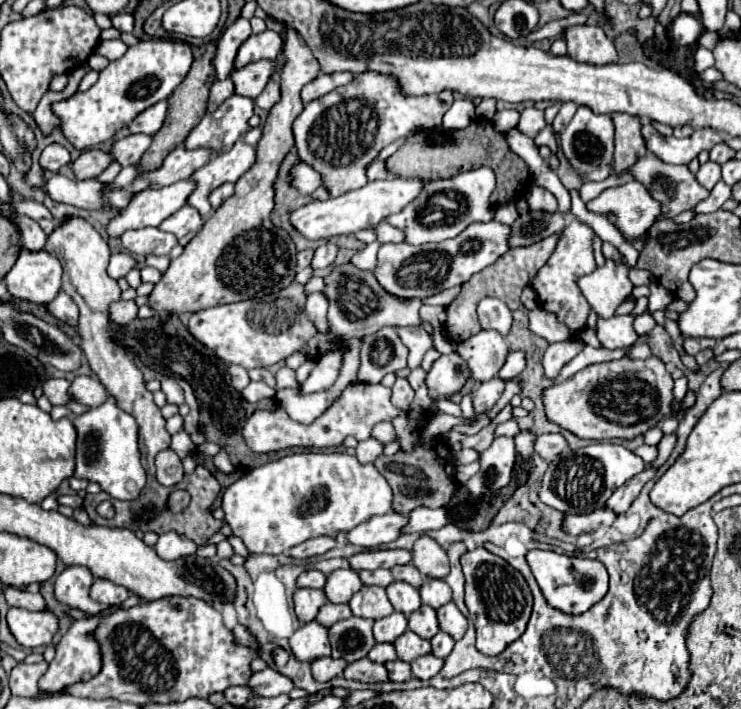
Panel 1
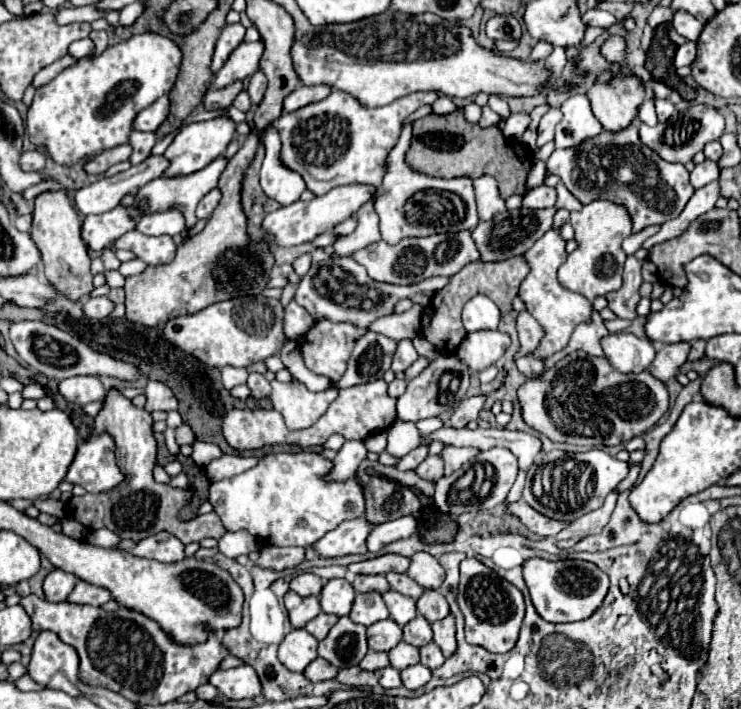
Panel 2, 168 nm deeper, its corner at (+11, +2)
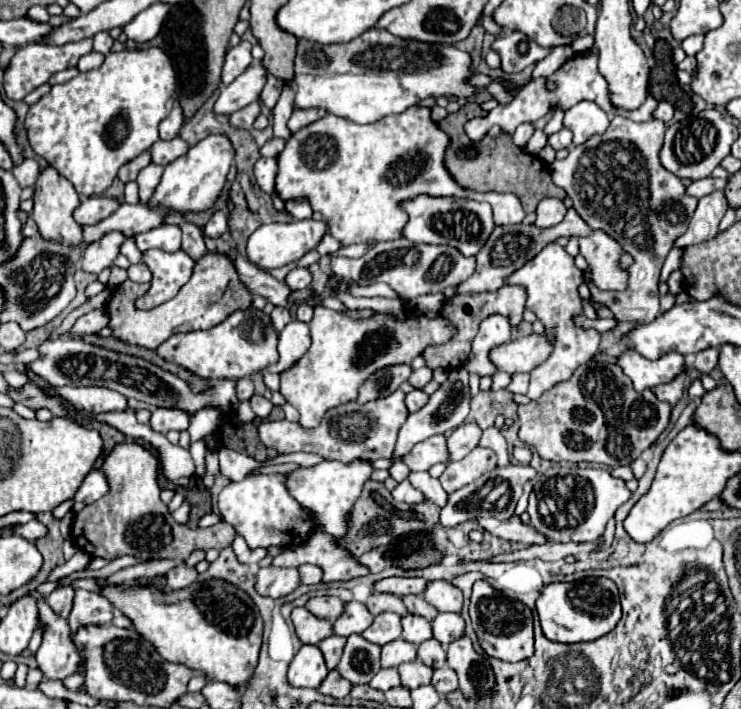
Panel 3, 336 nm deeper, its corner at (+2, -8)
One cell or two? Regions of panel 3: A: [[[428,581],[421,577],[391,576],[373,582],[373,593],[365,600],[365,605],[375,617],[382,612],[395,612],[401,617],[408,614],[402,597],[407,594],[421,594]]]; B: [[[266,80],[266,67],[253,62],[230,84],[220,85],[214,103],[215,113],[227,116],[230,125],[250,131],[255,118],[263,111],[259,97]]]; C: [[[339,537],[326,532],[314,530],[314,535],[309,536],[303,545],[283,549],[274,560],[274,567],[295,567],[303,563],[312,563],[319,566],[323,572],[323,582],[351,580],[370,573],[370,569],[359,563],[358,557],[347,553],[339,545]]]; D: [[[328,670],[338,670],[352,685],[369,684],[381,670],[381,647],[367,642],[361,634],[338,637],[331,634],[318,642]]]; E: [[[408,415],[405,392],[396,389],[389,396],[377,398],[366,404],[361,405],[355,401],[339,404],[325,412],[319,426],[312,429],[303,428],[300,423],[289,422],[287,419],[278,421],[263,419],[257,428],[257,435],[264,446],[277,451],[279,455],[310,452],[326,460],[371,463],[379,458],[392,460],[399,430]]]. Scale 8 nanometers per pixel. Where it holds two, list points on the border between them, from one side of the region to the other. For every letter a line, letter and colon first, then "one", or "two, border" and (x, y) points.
A: two, border (373, 593), (389, 592), (401, 597)
B: two, border (258, 101), (252, 101), (236, 109), (228, 116)
C: one
D: two, border (347, 637), (341, 653), (335, 669)
E: one

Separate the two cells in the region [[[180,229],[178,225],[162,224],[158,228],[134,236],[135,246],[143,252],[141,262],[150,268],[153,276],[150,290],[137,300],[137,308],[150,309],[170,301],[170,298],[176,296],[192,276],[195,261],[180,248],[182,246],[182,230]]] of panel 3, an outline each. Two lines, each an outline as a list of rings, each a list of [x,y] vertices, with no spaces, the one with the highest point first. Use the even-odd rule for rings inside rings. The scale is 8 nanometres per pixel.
[[[162,224],[158,228],[135,235],[135,246],[138,246],[140,252],[143,253],[151,249],[176,252],[182,246],[182,230],[180,229],[178,225]]]
[[[151,249],[142,253],[142,263],[146,264],[152,272],[150,290],[138,299],[137,308],[150,309],[170,301],[170,298],[186,285],[192,276],[195,261],[180,249],[176,252]]]

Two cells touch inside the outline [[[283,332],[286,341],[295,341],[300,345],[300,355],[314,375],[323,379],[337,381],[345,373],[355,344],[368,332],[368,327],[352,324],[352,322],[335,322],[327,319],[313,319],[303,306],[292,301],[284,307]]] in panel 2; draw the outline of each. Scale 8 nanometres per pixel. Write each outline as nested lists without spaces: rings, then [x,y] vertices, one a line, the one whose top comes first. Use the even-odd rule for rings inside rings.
[[[292,301],[284,307],[283,332],[286,341],[301,343],[302,337],[314,323],[313,316],[303,306]]]
[[[314,319],[309,331],[302,337],[300,355],[308,368],[314,375],[320,375],[323,379],[337,381],[345,373],[349,359],[355,344],[368,332],[368,327],[352,324],[352,322],[335,322],[327,319]]]

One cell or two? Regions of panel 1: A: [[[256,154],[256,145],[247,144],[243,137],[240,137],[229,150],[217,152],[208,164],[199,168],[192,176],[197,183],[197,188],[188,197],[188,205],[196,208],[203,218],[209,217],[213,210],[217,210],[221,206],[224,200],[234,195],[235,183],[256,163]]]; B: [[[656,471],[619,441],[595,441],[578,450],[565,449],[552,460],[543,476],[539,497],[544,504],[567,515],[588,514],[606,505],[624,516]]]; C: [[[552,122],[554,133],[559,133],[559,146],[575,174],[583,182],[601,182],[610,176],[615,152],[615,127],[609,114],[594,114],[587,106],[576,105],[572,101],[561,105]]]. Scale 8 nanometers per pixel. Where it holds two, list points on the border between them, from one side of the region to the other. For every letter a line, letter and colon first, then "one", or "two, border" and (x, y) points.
A: two, border (234, 183), (225, 181), (208, 195), (208, 203), (213, 209)
B: two, border (647, 466), (622, 483), (607, 498), (606, 504)
C: two, border (579, 107), (564, 129), (559, 133)

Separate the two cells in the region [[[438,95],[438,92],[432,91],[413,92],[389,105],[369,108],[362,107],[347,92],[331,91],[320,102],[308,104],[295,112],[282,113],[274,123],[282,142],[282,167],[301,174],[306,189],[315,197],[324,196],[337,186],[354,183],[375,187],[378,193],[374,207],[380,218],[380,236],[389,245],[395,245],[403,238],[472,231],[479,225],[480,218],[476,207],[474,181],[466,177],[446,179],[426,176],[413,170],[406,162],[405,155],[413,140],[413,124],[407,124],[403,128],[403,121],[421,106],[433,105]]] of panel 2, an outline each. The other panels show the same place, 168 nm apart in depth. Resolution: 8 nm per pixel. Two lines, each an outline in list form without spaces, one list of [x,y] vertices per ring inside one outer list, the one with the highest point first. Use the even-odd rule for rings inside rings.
[[[331,91],[331,94],[320,102],[308,104],[295,112],[282,113],[274,123],[282,142],[280,152],[282,167],[301,174],[306,189],[310,190],[315,197],[324,196],[337,186],[354,183],[375,187],[379,192],[387,170],[388,154],[399,141],[403,121],[421,106],[433,105],[438,95],[438,92],[432,91],[413,92],[413,94],[394,100],[389,105],[369,108],[362,107],[358,104],[358,100],[353,99],[353,96],[347,92]]]
[[[413,124],[402,127],[397,145],[388,154],[387,170],[374,203],[380,218],[381,239],[389,245],[395,245],[403,238],[472,231],[479,225],[472,179],[426,176],[407,165],[405,155],[413,140],[412,128]]]

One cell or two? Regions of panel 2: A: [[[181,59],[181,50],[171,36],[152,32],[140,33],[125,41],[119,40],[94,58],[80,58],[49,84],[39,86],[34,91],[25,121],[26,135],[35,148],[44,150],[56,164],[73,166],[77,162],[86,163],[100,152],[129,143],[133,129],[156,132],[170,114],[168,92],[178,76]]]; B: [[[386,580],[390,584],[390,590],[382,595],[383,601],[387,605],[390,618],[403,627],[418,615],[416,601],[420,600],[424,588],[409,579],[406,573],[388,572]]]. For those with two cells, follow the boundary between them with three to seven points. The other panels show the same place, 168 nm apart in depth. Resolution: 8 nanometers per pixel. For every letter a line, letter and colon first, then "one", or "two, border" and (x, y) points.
A: two, border (167, 95), (164, 94), (155, 99), (142, 110), (132, 121), (134, 128)
B: two, border (390, 590), (399, 591), (415, 601)

